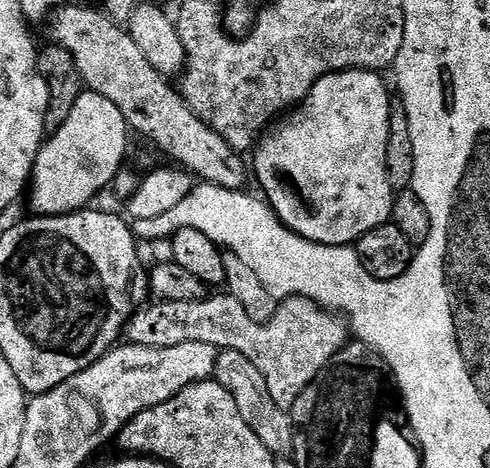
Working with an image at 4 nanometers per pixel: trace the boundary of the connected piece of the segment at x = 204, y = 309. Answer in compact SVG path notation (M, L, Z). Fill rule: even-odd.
M209 294L198 302L152 302L143 310L138 310L128 322L126 340L129 344L137 344L146 348L165 348L166 346L178 346L182 342L206 342L217 350L228 349L244 354L246 358L258 366L259 373L266 378L267 389L270 395L283 410L290 410L294 402L316 379L326 365L337 356L344 345L349 343L350 329L337 313L320 308L312 300L301 296L292 296L288 300L281 300L277 306L277 312L264 324L254 322L243 310L241 303L230 295Z

